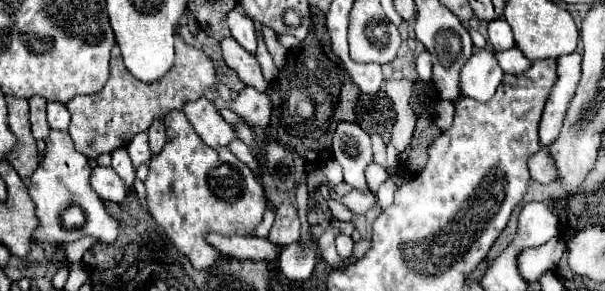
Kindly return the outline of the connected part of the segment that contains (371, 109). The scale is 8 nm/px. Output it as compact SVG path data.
M380 93L376 95L360 95L356 101L356 123L366 133L376 133L384 139L384 143L394 143L394 107L390 107L390 99L382 99Z

